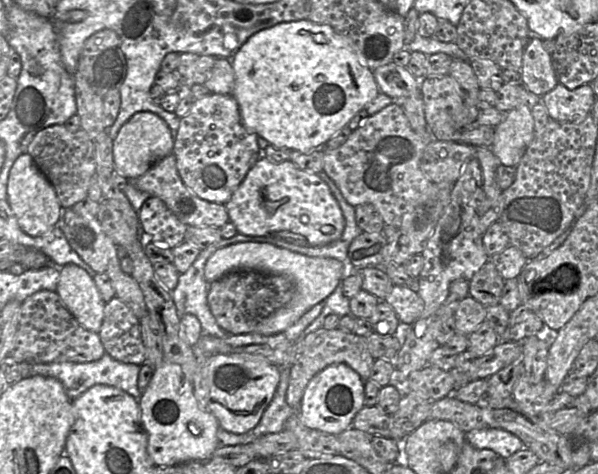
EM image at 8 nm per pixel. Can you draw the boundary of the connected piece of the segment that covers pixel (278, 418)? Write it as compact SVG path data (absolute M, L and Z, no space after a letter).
M280 368L280 380L272 400L265 409L259 423L248 432L254 435L254 441L263 435L283 431L288 418L296 412L296 409L291 408L286 401L290 377L289 368Z

